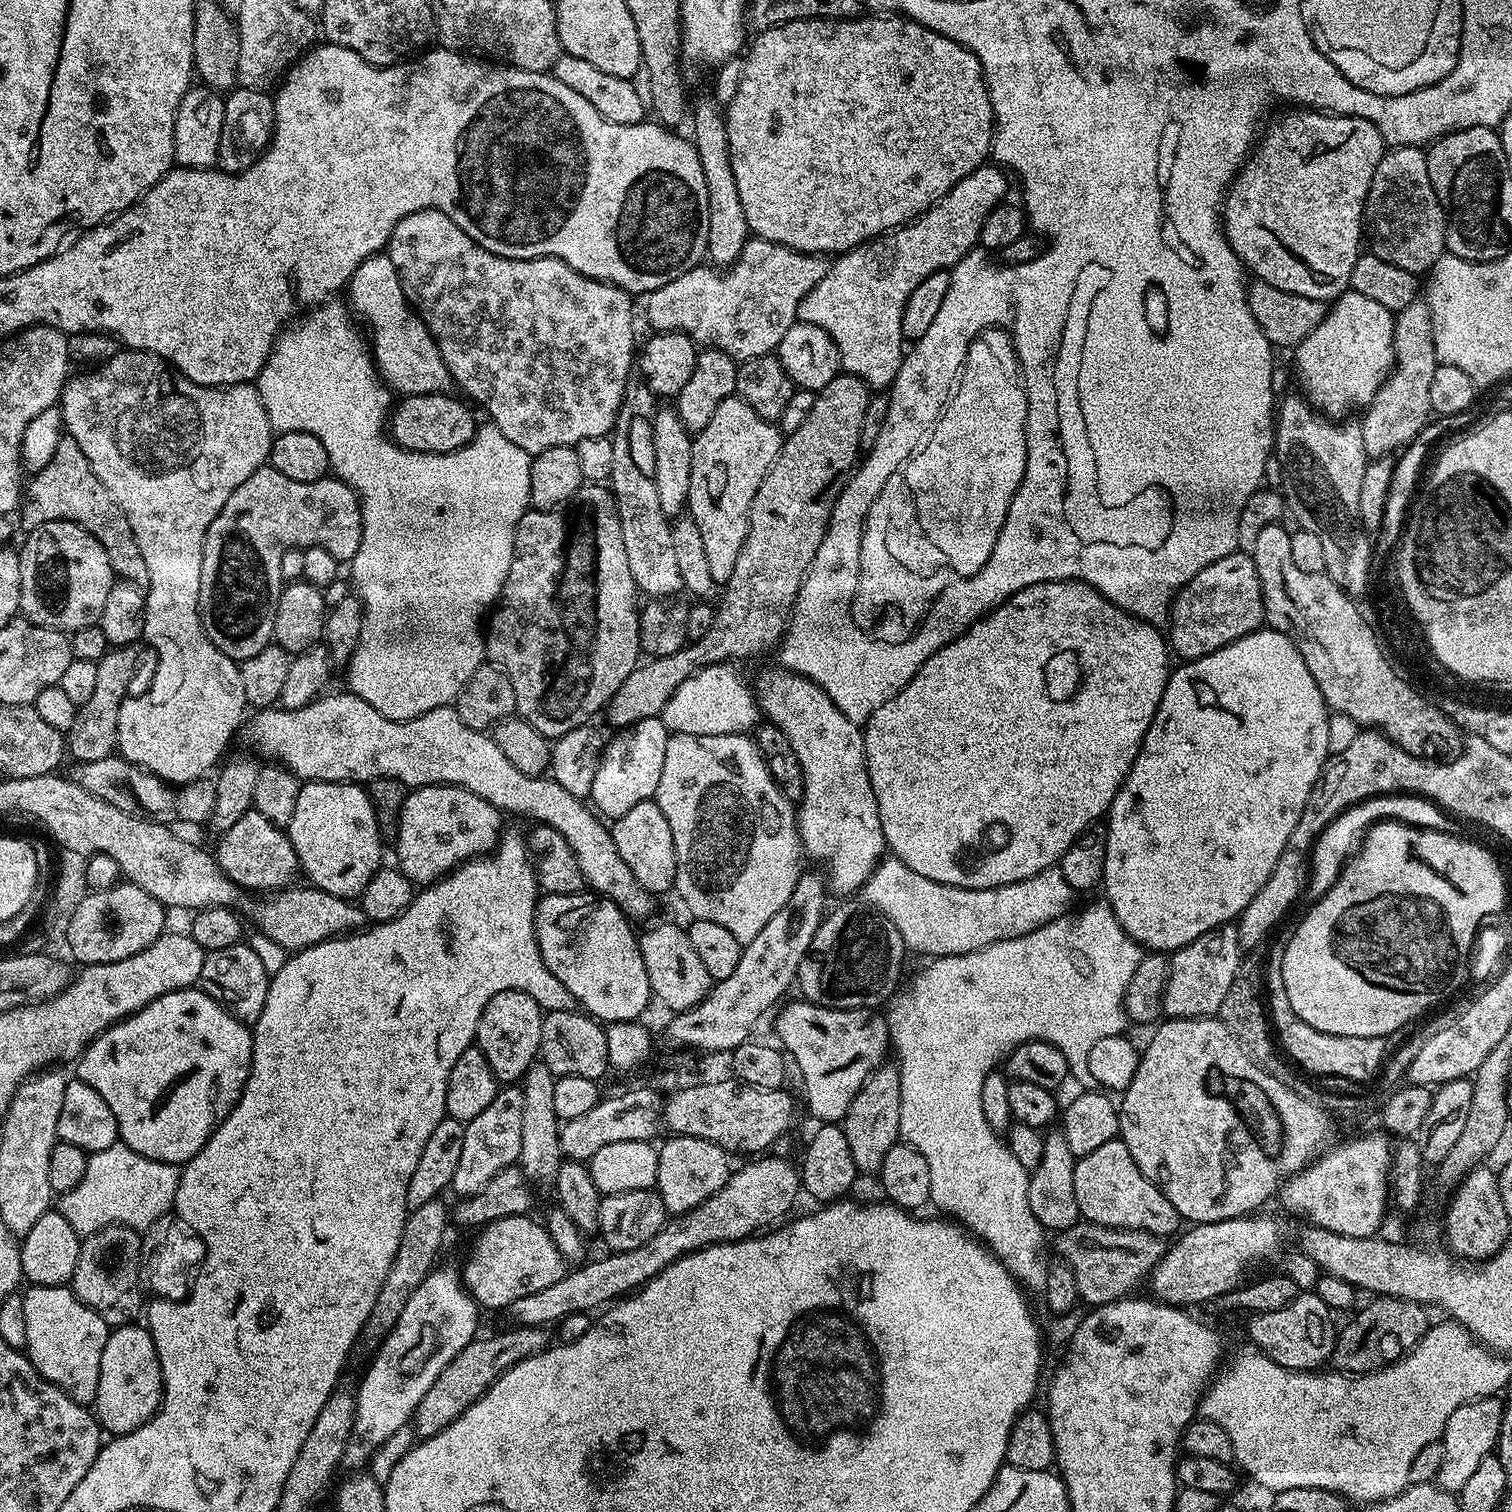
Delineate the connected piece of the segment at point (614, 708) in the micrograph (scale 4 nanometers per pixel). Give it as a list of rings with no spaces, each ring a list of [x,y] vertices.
[[[847,374],[834,377],[825,388],[816,393],[816,401],[814,406],[810,406],[810,414],[806,414],[806,422],[802,422],[798,430],[783,437],[778,458],[772,461],[766,478],[762,478],[762,486],[758,486],[754,494],[748,508],[748,533],[739,545],[740,553],[732,564],[724,597],[721,598],[720,605],[715,605],[710,630],[706,630],[702,639],[691,641],[680,651],[649,659],[649,664],[644,662],[634,669],[630,678],[626,678],[622,686],[618,686],[618,690],[606,705],[608,720],[613,724],[613,729],[623,730],[629,724],[637,724],[642,718],[660,716],[674,690],[678,690],[678,686],[682,686],[686,678],[690,678],[701,668],[707,668],[709,664],[723,665],[724,660],[744,660],[747,656],[768,652],[772,647],[775,649],[783,641],[792,608],[796,604],[796,595],[804,585],[804,576],[812,565],[818,546],[822,546],[822,538],[828,529],[828,520],[832,517],[836,499],[840,497],[840,491],[857,467],[858,457],[862,452],[859,446],[859,430],[869,399],[868,385],[856,376]]]

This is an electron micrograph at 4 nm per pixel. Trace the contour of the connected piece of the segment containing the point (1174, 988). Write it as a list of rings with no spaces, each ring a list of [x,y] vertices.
[[[1224,926],[1202,934],[1177,952],[1171,953],[1167,979],[1164,981],[1162,1012],[1165,1017],[1194,1020],[1212,1018],[1219,1013],[1226,990],[1238,979],[1242,949],[1235,927]]]

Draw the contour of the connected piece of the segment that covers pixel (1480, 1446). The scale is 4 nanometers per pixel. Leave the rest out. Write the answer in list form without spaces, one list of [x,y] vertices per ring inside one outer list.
[[[1492,1394],[1458,1406],[1458,1410],[1450,1414],[1442,1437],[1446,1458],[1442,1462],[1442,1470],[1438,1477],[1440,1487],[1456,1494],[1462,1486],[1466,1486],[1466,1481],[1473,1476],[1478,1462],[1482,1462],[1482,1458],[1493,1455],[1500,1439],[1500,1427],[1503,1421],[1504,1405],[1499,1397]]]

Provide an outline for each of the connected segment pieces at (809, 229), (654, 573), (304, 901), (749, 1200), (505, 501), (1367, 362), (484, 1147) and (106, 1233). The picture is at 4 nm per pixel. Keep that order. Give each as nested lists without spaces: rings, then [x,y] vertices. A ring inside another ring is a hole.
[[[899,14],[880,18],[884,20],[868,19],[791,20],[765,27],[764,33],[753,44],[751,41],[747,45],[748,57],[744,56],[742,60],[741,82],[737,94],[726,105],[724,125],[728,135],[730,166],[734,170],[734,182],[738,182],[738,198],[742,198],[742,210],[753,237],[781,244],[795,252],[843,254],[859,244],[866,244],[886,232],[912,223],[926,209],[937,204],[966,174],[989,159],[994,131],[992,103],[984,71],[976,55],[934,29]]]
[[[631,402],[620,405],[616,425],[610,433],[614,446],[614,470],[610,470],[607,483],[616,498],[618,518],[622,522],[622,543],[626,546],[626,562],[630,562],[630,574],[637,589],[643,595],[645,592],[645,597],[648,598],[676,598],[676,595],[682,592],[682,585],[674,554],[670,517],[662,510],[662,502],[658,498],[658,486],[652,481],[652,477],[642,474],[642,470],[634,466],[634,457],[630,455],[628,431],[630,422],[634,422],[637,415],[638,408],[635,408]]]
[[[303,886],[304,888],[285,887],[283,890],[273,891],[265,900],[260,900],[253,910],[252,916],[256,924],[277,944],[287,950],[309,948],[321,944],[324,940],[339,937],[341,934],[351,933],[365,927],[364,911],[351,899],[335,896],[324,892],[320,888]]]
[[[772,1154],[749,1159],[752,1160],[749,1164],[742,1165],[737,1172],[735,1169],[713,1196],[688,1212],[669,1219],[664,1228],[658,1230],[658,1234],[654,1234],[650,1242],[638,1246],[638,1250],[609,1251],[608,1256],[600,1256],[592,1261],[589,1259],[565,1271],[562,1279],[554,1282],[554,1286],[546,1286],[546,1290],[538,1290],[538,1294],[526,1294],[526,1298],[518,1298],[510,1305],[510,1312],[516,1315],[515,1323],[520,1326],[552,1326],[575,1312],[591,1313],[592,1308],[599,1304],[607,1305],[647,1284],[666,1266],[676,1263],[681,1256],[699,1251],[710,1244],[746,1240],[772,1226],[767,1224],[782,1219],[791,1210],[792,1203],[796,1200],[796,1191],[799,1193],[802,1185],[795,1163],[791,1164],[780,1156],[768,1155]]]
[[[332,303],[320,304],[315,310],[305,315],[309,316],[301,324],[293,323],[285,327],[276,337],[276,343],[272,345],[272,353],[268,355],[260,375],[254,381],[256,395],[260,397],[262,406],[266,410],[266,418],[273,430],[277,433],[305,432],[314,435],[326,448],[328,466],[334,473],[335,479],[348,484],[356,491],[356,499],[360,502],[362,514],[362,538],[358,546],[358,554],[354,554],[354,558],[350,561],[350,568],[352,568],[352,584],[356,587],[354,592],[364,610],[364,623],[360,626],[360,638],[346,668],[349,684],[347,687],[358,698],[370,702],[370,706],[374,706],[374,710],[378,710],[386,718],[413,720],[435,708],[451,705],[456,695],[463,690],[468,679],[474,674],[474,670],[478,670],[481,664],[485,663],[486,632],[482,624],[480,628],[480,619],[483,618],[484,611],[486,616],[489,609],[499,601],[506,578],[510,574],[516,527],[530,508],[532,457],[526,450],[522,450],[522,446],[514,446],[514,442],[510,442],[510,438],[506,438],[506,434],[502,434],[502,430],[498,430],[498,426],[491,422],[481,423],[477,427],[476,437],[466,446],[453,452],[412,452],[409,448],[401,448],[395,440],[386,435],[386,421],[389,419],[394,400],[392,402],[391,394],[384,389],[385,381],[374,363],[373,353],[369,345],[368,348],[364,345],[364,340],[356,333],[355,326],[348,321],[347,310],[340,304]]]
[[[1346,290],[1331,301],[1316,329],[1294,349],[1296,376],[1300,379],[1299,391],[1306,397],[1308,404],[1317,413],[1328,418],[1340,418],[1336,416],[1344,416],[1355,408],[1363,409],[1371,405],[1376,392],[1388,379],[1396,362],[1394,328],[1393,313],[1386,306],[1378,306],[1374,298],[1366,298],[1366,294]]]
[[[504,1086],[497,1091],[494,1102],[490,1102],[490,1106],[486,1106],[486,1110],[482,1110],[482,1114],[478,1114],[478,1118],[469,1120],[464,1124],[462,1155],[458,1158],[458,1170],[454,1170],[454,1178],[450,1185],[451,1191],[457,1192],[457,1197],[467,1198],[469,1196],[476,1196],[486,1186],[486,1182],[490,1182],[490,1178],[494,1178],[494,1174],[498,1174],[498,1170],[511,1168],[519,1161],[520,1151],[522,1150],[523,1105],[523,1087]]]
[[[111,1224],[80,1241],[78,1266],[70,1287],[78,1299],[90,1306],[110,1326],[123,1326],[133,1323],[136,1315],[141,1315],[140,1292],[140,1241],[141,1233],[135,1228],[126,1228],[122,1224]]]

